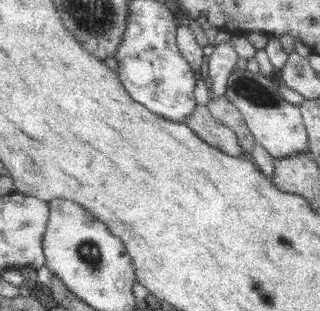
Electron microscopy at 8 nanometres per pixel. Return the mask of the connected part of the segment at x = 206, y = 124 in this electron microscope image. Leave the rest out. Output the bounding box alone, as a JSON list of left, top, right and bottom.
[185,105,246,157]

